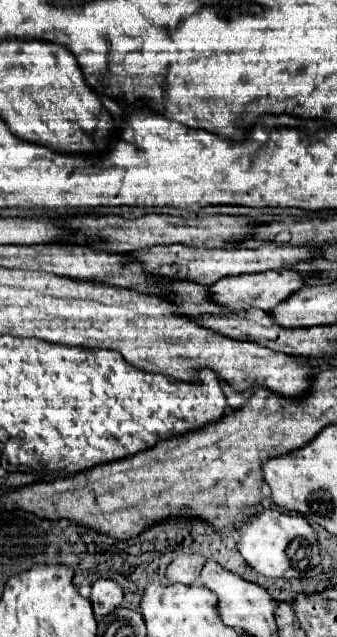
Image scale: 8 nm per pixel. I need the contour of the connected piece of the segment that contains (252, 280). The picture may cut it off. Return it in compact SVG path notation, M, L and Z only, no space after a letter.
M281 269L281 271L263 271L263 273L251 273L251 275L223 277L213 287L209 287L209 295L219 305L229 305L229 309L235 309L235 311L249 309L249 307L259 307L263 311L269 311L277 307L281 301L289 299L303 285L305 285L303 277L295 269Z

